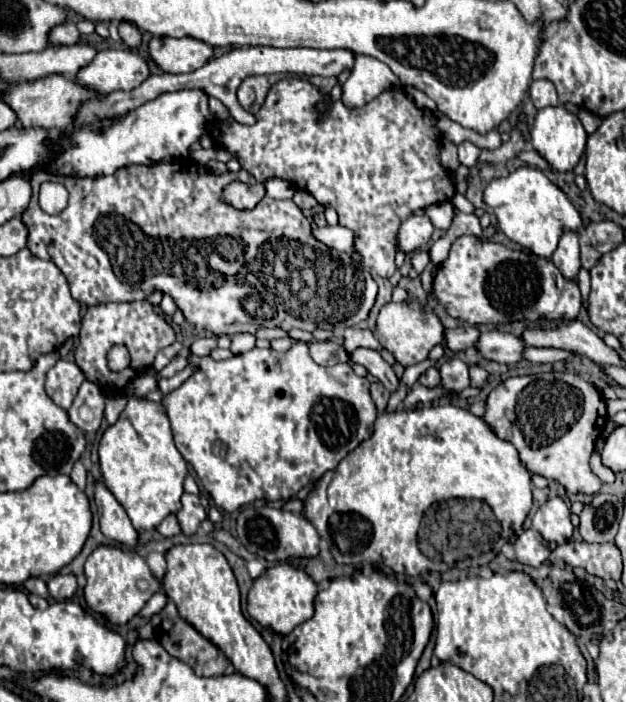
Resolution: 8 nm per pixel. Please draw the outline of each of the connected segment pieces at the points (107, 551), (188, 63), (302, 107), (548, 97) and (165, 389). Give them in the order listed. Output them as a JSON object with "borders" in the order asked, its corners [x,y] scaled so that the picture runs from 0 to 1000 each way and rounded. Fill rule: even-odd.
{"borders":[[[[160,778],[153,781],[141,798],[137,798],[137,838],[134,838],[134,852],[144,869],[150,869],[153,875],[169,877],[179,889],[198,892],[204,889],[236,858],[236,852],[243,846],[252,843],[256,832],[252,826],[240,818],[240,809],[233,806],[230,795],[220,792],[217,786],[198,786],[192,781],[182,778]],[[233,826],[236,838],[224,840],[220,829]]],[[[243,54],[236,74],[249,94],[268,105],[310,103],[339,83],[339,66],[310,54]]],[[[460,108],[435,123],[422,151],[409,162],[412,174],[406,179],[380,177],[371,168],[364,174],[345,174],[339,179],[342,199],[361,214],[374,217],[387,239],[396,242],[412,262],[422,262],[422,256],[431,251],[444,251],[460,256],[470,268],[495,274],[514,293],[534,296],[543,308],[543,319],[569,330],[569,356],[578,365],[581,379],[597,382],[607,396],[623,396],[633,387],[629,362],[639,319],[665,299],[712,288],[728,274],[719,248],[700,228],[703,197],[690,174],[690,162],[668,154],[642,125],[617,128],[578,154],[553,154],[543,142],[527,148],[521,137],[521,154],[527,162],[518,174],[508,174],[511,160],[502,154],[508,142],[508,125],[502,125],[492,114]]],[[[853,114],[847,120],[847,140],[859,157],[895,148],[888,137],[888,123],[879,114]]],[[[297,521],[291,530],[284,530],[284,533],[275,536],[275,538],[256,538],[256,541],[252,541],[256,558],[259,558],[259,561],[268,561],[268,558],[281,556],[307,530],[310,530],[310,521]]]]}

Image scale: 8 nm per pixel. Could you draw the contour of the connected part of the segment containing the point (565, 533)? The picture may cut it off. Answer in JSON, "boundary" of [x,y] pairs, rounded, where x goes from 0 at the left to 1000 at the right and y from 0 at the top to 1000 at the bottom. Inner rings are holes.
{"boundary":[[[879,709],[872,718],[866,718],[850,738],[850,752],[859,755],[872,772],[907,772],[917,749],[911,744],[911,726],[901,712]]]}

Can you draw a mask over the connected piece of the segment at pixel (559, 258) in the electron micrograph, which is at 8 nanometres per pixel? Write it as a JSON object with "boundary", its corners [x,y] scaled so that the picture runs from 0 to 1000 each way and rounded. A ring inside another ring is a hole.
{"boundary":[[[901,330],[895,339],[895,348],[882,365],[882,373],[888,382],[895,382],[898,393],[904,399],[923,399],[927,387],[927,350],[923,350],[923,336],[917,330]]]}

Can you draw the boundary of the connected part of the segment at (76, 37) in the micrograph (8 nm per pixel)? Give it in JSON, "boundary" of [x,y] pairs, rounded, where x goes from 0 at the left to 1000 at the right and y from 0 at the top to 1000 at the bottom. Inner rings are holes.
{"boundary":[[[102,31],[102,34],[93,34],[93,37],[86,37],[86,40],[80,43],[77,60],[80,60],[80,63],[99,63],[99,66],[125,63],[125,60],[128,60],[128,46],[125,46],[121,34]]]}

